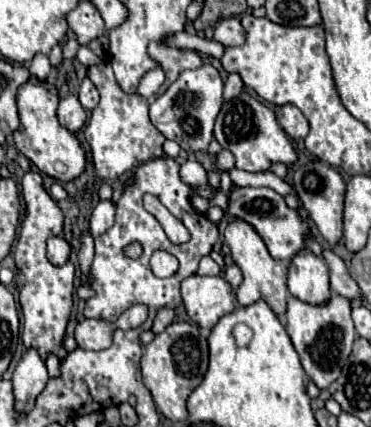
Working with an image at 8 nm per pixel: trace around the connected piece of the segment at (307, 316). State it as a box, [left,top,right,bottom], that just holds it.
[285,294,355,388]

